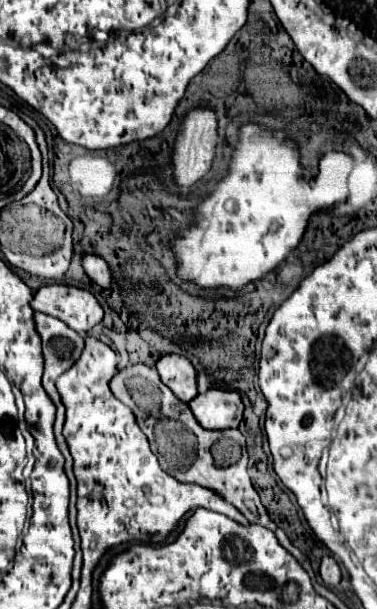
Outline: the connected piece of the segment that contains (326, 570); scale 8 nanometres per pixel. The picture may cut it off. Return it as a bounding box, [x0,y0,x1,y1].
[319,557,341,587]

